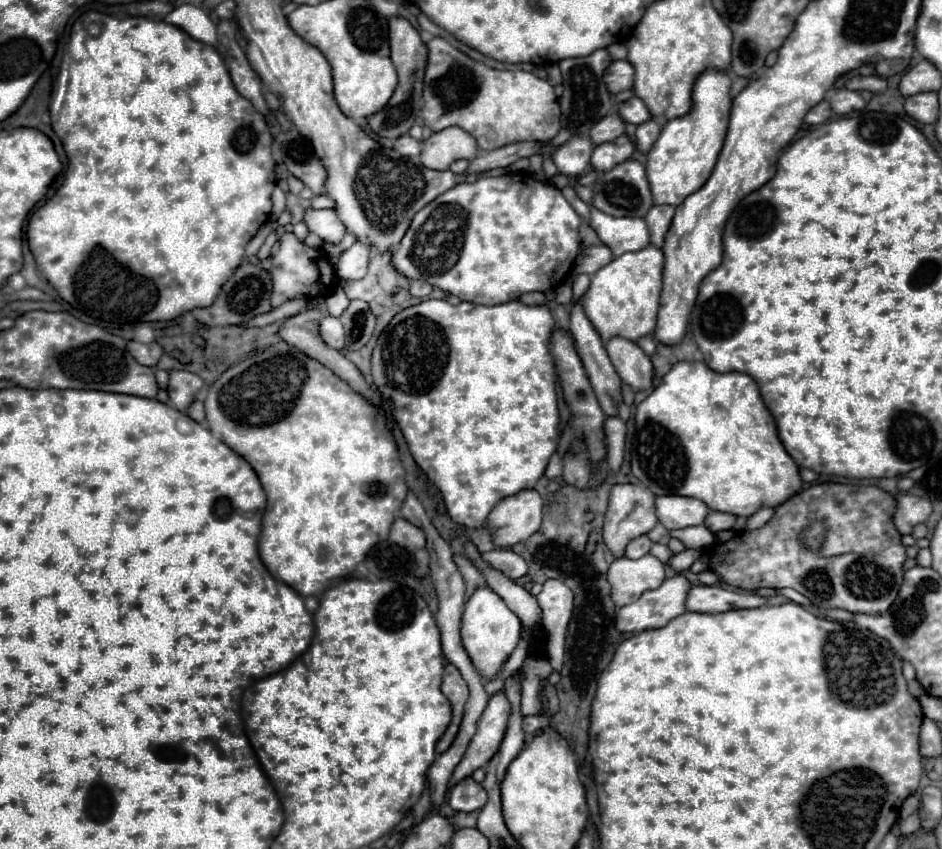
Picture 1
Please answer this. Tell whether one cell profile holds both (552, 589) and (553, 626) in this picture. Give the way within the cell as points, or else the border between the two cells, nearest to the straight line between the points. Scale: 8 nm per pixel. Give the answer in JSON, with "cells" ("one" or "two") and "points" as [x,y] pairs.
{"cells":"one","points":[[562,597]]}

